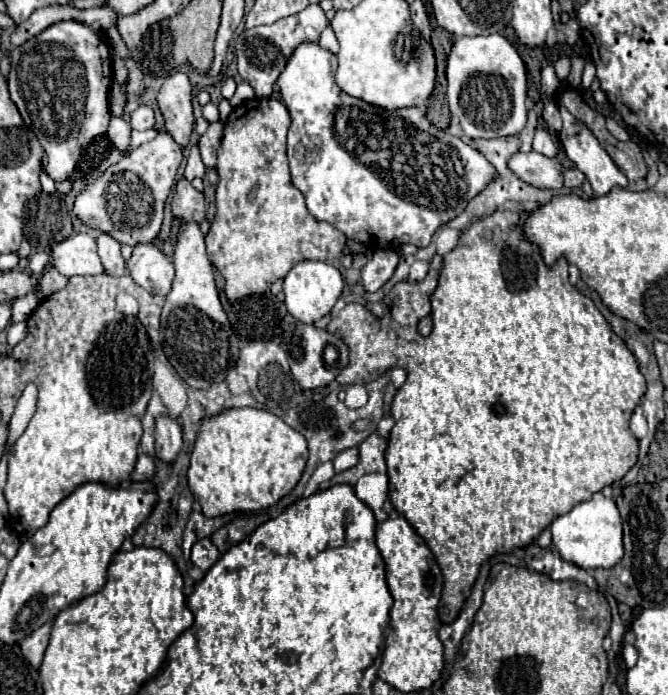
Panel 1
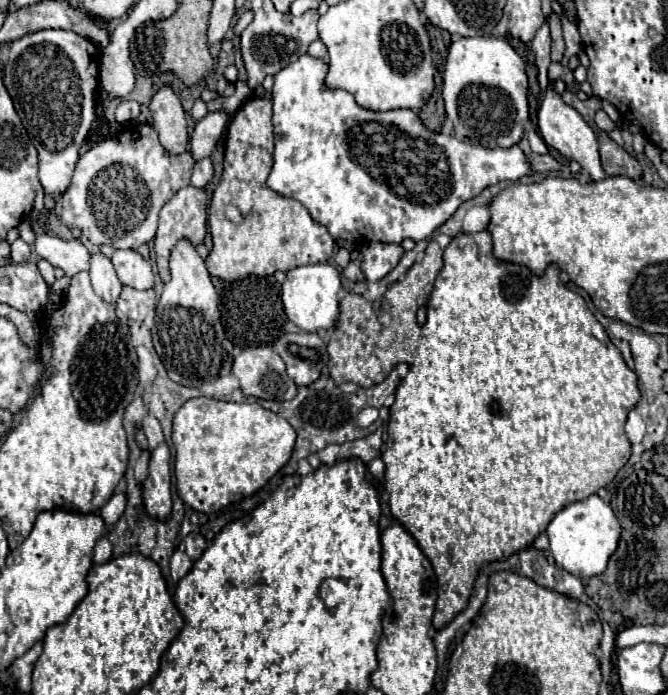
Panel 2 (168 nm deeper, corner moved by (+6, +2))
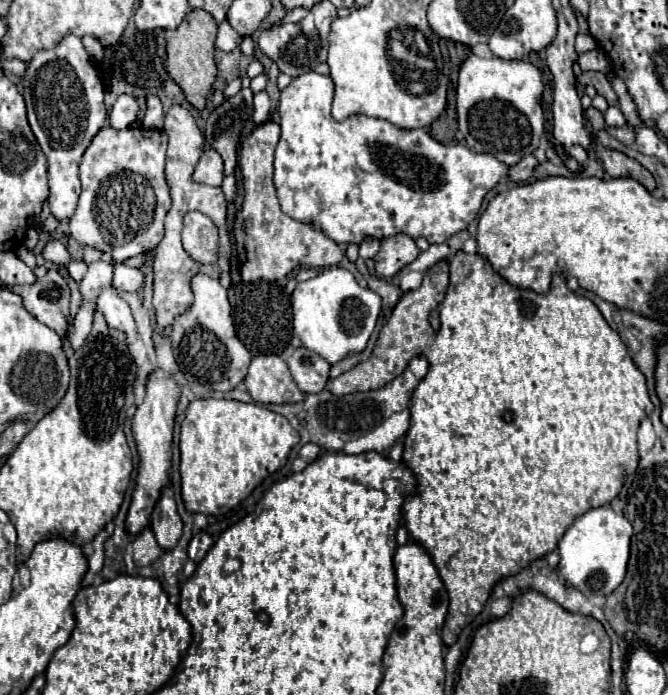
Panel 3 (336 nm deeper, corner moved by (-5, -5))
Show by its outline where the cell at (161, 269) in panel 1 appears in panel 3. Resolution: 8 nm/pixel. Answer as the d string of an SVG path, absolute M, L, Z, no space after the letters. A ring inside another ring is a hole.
M123 263L115 265L113 275L113 287L117 291L139 291L143 289L143 273L137 267L127 267Z

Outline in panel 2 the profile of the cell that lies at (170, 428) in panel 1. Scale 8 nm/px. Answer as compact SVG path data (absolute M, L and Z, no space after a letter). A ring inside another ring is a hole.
M162 442L150 456L148 478L144 482L144 508L156 520L168 520L170 500L170 450Z

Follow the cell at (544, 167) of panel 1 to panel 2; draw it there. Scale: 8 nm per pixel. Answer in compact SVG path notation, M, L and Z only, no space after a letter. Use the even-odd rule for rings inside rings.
M304 54L274 76L272 124L276 144L266 184L276 194L302 202L312 220L326 226L334 240L400 244L404 238L412 238L420 242L430 238L462 202L478 196L486 186L498 184L500 180L516 182L532 174L528 158L518 146L508 150L484 148L456 140L454 136L430 132L412 110L372 112L360 108L344 90L322 90L326 72L328 64L324 60Z

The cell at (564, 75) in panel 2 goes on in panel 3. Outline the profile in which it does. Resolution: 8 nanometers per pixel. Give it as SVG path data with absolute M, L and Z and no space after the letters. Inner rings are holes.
M583 71L583 73L577 77L577 81L579 81L581 85L595 85L597 93L603 95L609 105L619 107L619 97L617 97L617 93L613 91L613 87L609 85L609 81L607 81L607 77L605 77L603 73L597 73L597 71Z

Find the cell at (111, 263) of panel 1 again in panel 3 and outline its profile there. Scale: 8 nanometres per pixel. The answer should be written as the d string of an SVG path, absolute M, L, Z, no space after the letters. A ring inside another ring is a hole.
M107 287L101 291L101 295L97 299L97 309L103 311L107 325L127 333L127 343L131 343L135 339L137 333L135 333L135 321L133 321L131 309L129 309L127 301L121 299L121 295L117 293L115 287Z

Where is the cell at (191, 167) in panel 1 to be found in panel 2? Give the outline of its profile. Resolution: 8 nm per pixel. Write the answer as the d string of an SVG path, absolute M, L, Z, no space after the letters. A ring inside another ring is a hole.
M216 110L216 112L208 112L194 128L192 132L192 140L190 140L190 152L194 156L194 160L202 160L202 158L210 158L212 150L216 148L224 128L228 122L228 114L224 110Z

